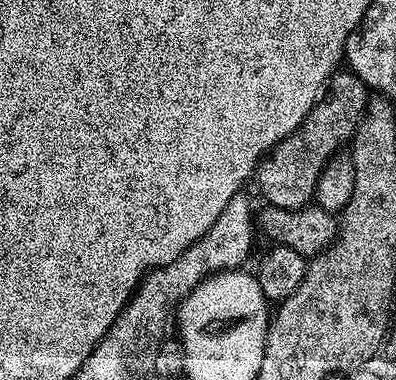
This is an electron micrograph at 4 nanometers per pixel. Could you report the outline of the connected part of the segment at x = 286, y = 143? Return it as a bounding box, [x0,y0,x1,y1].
[257,68,368,210]

